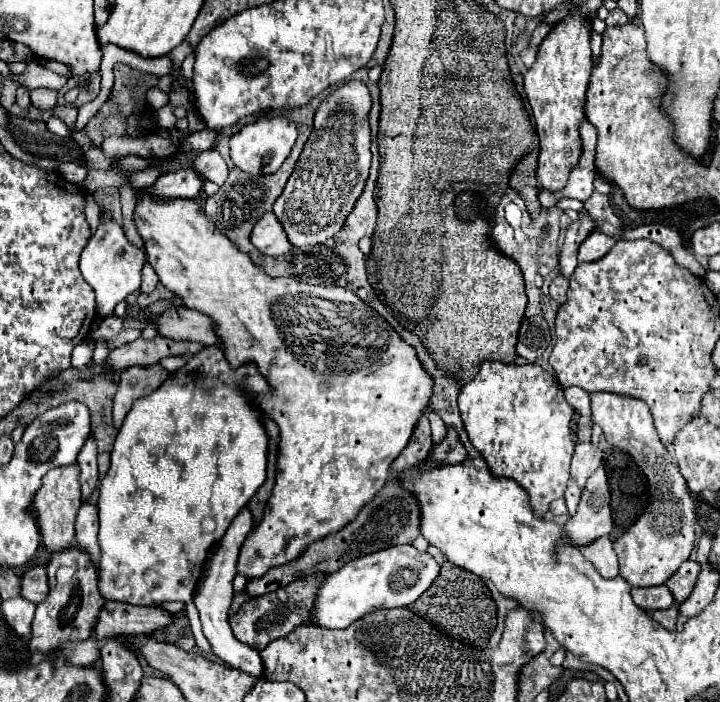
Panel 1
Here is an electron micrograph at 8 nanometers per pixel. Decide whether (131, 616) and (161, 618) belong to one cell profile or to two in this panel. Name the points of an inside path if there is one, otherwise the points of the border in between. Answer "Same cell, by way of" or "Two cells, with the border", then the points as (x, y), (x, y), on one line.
Same cell, by way of (146, 619)

